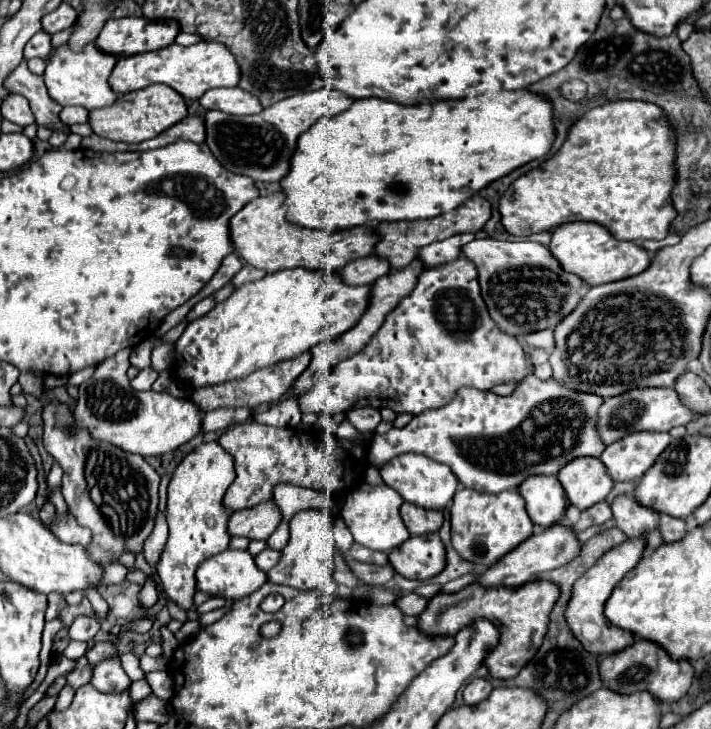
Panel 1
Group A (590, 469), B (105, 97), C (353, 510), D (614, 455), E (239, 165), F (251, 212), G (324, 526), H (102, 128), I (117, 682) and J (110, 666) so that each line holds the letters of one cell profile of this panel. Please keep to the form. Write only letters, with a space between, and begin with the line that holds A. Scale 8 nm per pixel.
A
B
C
D
E
F
G
H
I J

